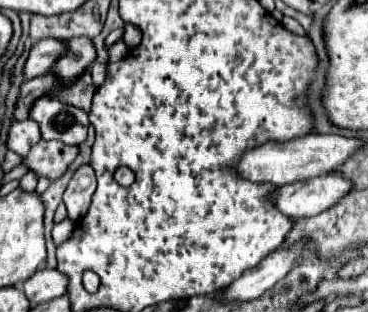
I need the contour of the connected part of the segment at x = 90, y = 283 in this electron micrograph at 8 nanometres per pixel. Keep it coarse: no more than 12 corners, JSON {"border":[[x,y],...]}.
{"border":[[87,270],[83,274],[83,285],[89,293],[99,288],[100,278]]}

